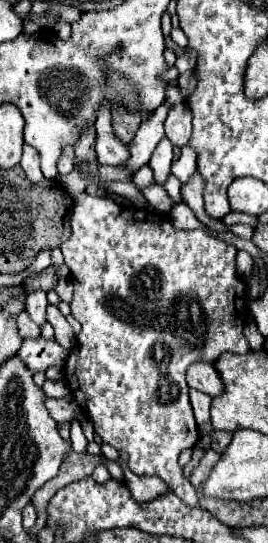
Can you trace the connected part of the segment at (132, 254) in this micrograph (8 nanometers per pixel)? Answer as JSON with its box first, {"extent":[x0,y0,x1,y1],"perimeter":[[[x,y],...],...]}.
{"extent":[61,192,249,506],"perimeter":[[[83,192],[73,208],[73,216],[71,216],[71,236],[61,244],[61,252],[65,256],[65,264],[71,270],[71,278],[73,278],[73,300],[71,300],[71,314],[75,320],[81,322],[83,330],[77,336],[77,344],[75,348],[69,352],[69,358],[65,362],[65,380],[67,386],[71,390],[71,394],[75,396],[77,404],[81,406],[83,412],[87,412],[87,416],[93,420],[95,424],[95,432],[101,436],[103,442],[115,446],[117,450],[125,450],[129,454],[129,470],[133,474],[139,476],[159,476],[161,480],[167,482],[167,486],[187,504],[187,506],[197,506],[197,494],[195,488],[189,484],[189,480],[183,476],[181,466],[177,464],[179,454],[185,448],[193,448],[199,440],[199,430],[195,424],[195,418],[191,414],[191,404],[189,404],[189,386],[185,382],[185,372],[187,366],[195,364],[195,362],[217,362],[217,358],[223,352],[233,352],[233,354],[247,354],[249,352],[249,344],[247,338],[243,336],[243,324],[245,324],[245,316],[243,310],[239,306],[239,292],[245,292],[245,286],[241,284],[237,270],[235,270],[235,254],[237,248],[233,244],[227,244],[225,240],[209,234],[203,228],[197,230],[175,230],[169,222],[169,218],[165,216],[157,216],[153,212],[149,212],[147,208],[135,208],[135,206],[119,206],[113,204],[111,198],[97,198],[91,196],[87,192]]]}

